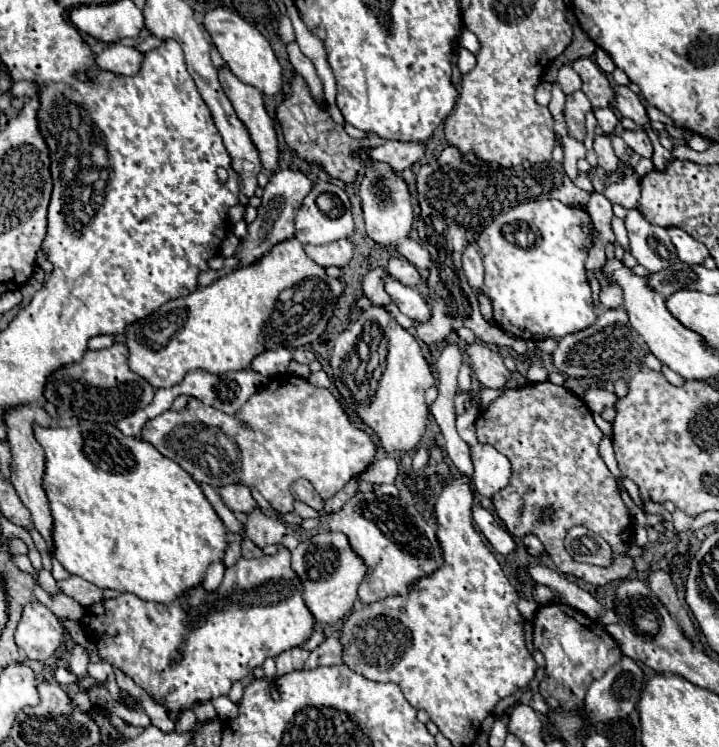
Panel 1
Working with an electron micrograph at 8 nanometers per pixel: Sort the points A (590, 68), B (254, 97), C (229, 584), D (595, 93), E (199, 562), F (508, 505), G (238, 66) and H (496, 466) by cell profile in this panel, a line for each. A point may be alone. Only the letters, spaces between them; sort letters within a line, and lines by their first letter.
A D
B
C
E
F
G
H

